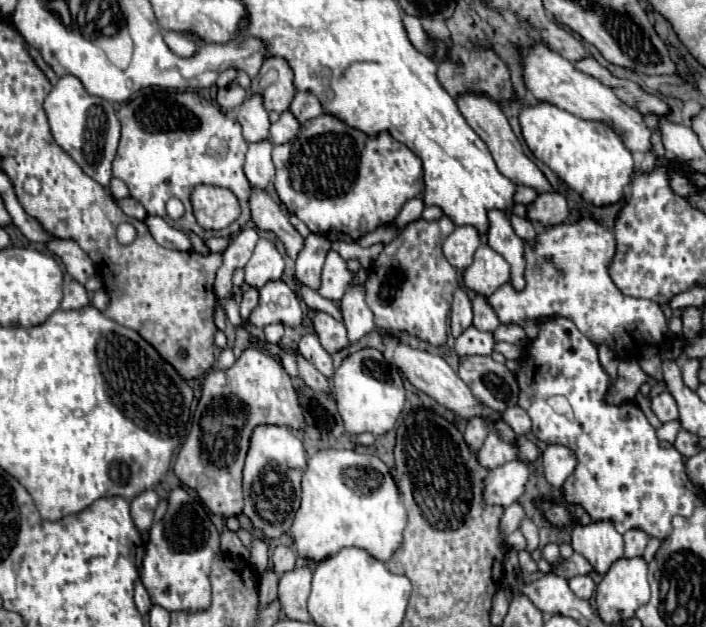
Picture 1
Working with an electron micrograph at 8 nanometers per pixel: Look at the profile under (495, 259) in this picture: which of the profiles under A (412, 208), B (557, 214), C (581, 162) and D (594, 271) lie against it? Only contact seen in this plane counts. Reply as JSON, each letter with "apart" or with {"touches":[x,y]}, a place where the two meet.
{"A":"apart","B":"apart","C":"apart","D":{"touches":[498,288]}}

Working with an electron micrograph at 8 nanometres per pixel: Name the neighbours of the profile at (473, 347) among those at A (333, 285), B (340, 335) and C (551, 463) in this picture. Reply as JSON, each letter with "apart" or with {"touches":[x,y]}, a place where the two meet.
{"A":"apart","B":"apart","C":"apart"}

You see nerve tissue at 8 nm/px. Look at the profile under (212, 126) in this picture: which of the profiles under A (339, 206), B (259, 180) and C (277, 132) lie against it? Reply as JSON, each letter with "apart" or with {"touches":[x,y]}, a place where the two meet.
{"A":"apart","B":{"touches":[243,167]},"C":"apart"}

